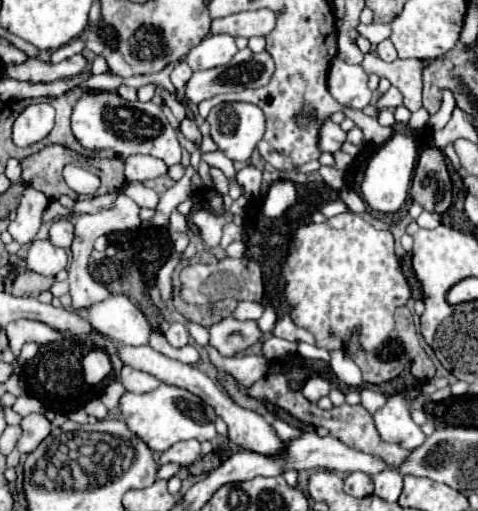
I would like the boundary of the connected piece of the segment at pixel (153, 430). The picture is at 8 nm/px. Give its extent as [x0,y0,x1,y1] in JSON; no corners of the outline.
[119,383,217,451]

